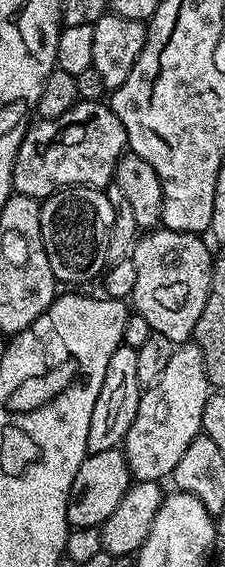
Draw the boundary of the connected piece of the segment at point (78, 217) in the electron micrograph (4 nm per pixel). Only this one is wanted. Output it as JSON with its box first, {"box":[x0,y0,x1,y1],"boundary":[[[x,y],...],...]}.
{"box":[40,187,114,284],"boundary":[[[64,187],[60,191],[53,191],[48,198],[41,200],[41,204],[40,233],[44,249],[48,253],[48,265],[52,265],[55,280],[59,284],[86,283],[94,278],[97,280],[108,266],[106,254],[114,224],[112,201],[108,201],[105,190],[97,187]]]}

